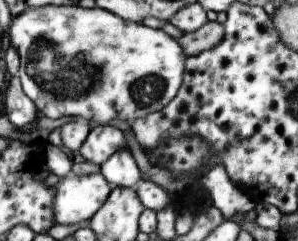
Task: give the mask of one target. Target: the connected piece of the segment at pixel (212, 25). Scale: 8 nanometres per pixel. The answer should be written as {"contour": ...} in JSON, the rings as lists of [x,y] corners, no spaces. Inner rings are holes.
{"contour":[[[206,21],[198,30],[191,33],[182,33],[175,41],[180,44],[184,56],[194,56],[208,48],[214,48],[224,36],[222,25],[215,21]]]}

